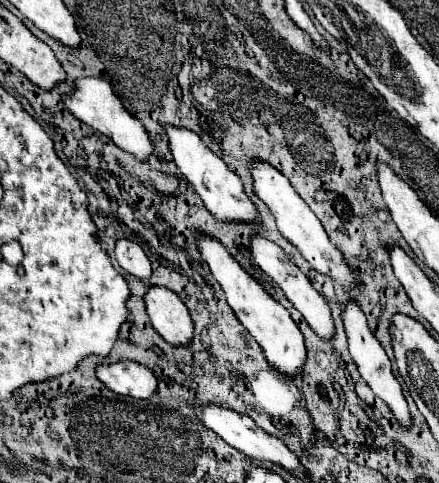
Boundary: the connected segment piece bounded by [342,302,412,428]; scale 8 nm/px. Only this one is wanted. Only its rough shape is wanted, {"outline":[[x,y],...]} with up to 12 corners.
{"outline":[[350,302],[344,312],[350,354],[372,392],[402,428],[412,426],[390,360]]}

